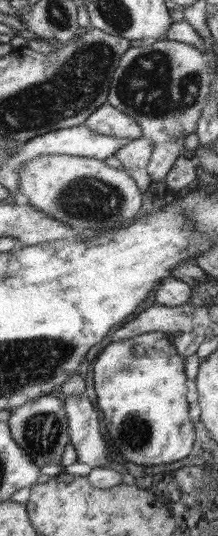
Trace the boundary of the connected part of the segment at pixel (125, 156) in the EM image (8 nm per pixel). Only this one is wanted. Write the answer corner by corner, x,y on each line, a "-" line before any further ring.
137,138
119,148
119,152
115,156
121,161
123,171
134,178
143,194
151,188
153,183
149,175
149,163
152,155
154,155
154,148
151,141

